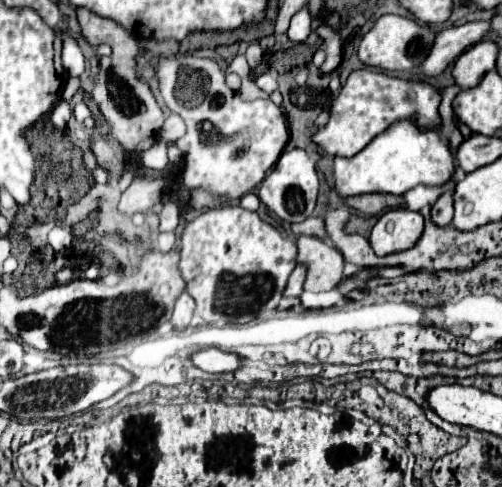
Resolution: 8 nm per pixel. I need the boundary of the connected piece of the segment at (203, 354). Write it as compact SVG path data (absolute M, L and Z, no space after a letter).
M211 347L211 349L203 349L203 351L195 353L191 357L191 361L207 373L229 373L229 371L237 371L241 367L243 357L237 353L227 353L227 351Z

